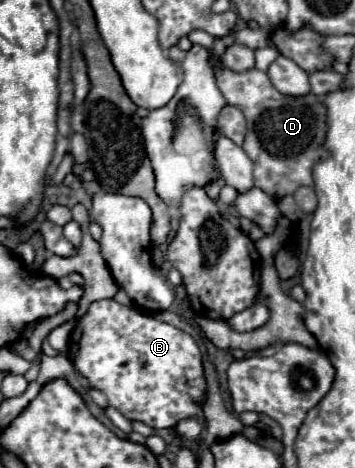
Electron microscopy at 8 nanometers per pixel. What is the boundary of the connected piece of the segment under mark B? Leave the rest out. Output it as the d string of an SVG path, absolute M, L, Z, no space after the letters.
M115 299L93 301L79 319L69 339L69 359L87 377L91 387L103 391L109 405L127 419L137 419L153 429L175 427L183 419L205 421L203 403L207 381L203 357L191 335L157 321Z

